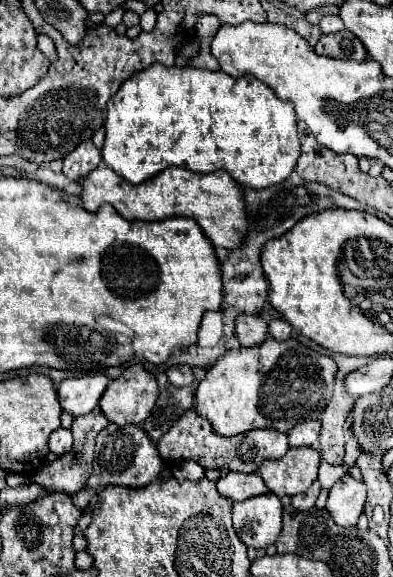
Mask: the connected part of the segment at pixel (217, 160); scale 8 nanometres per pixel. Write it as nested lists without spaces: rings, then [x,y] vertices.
[[[153,64],[125,80],[107,102],[105,146],[101,156],[103,162],[127,182],[145,182],[169,166],[181,166],[203,174],[225,168],[231,178],[245,188],[269,188],[289,178],[299,154],[301,144],[293,104],[279,100],[273,90],[257,78],[231,78],[223,70],[211,72],[207,68]]]

